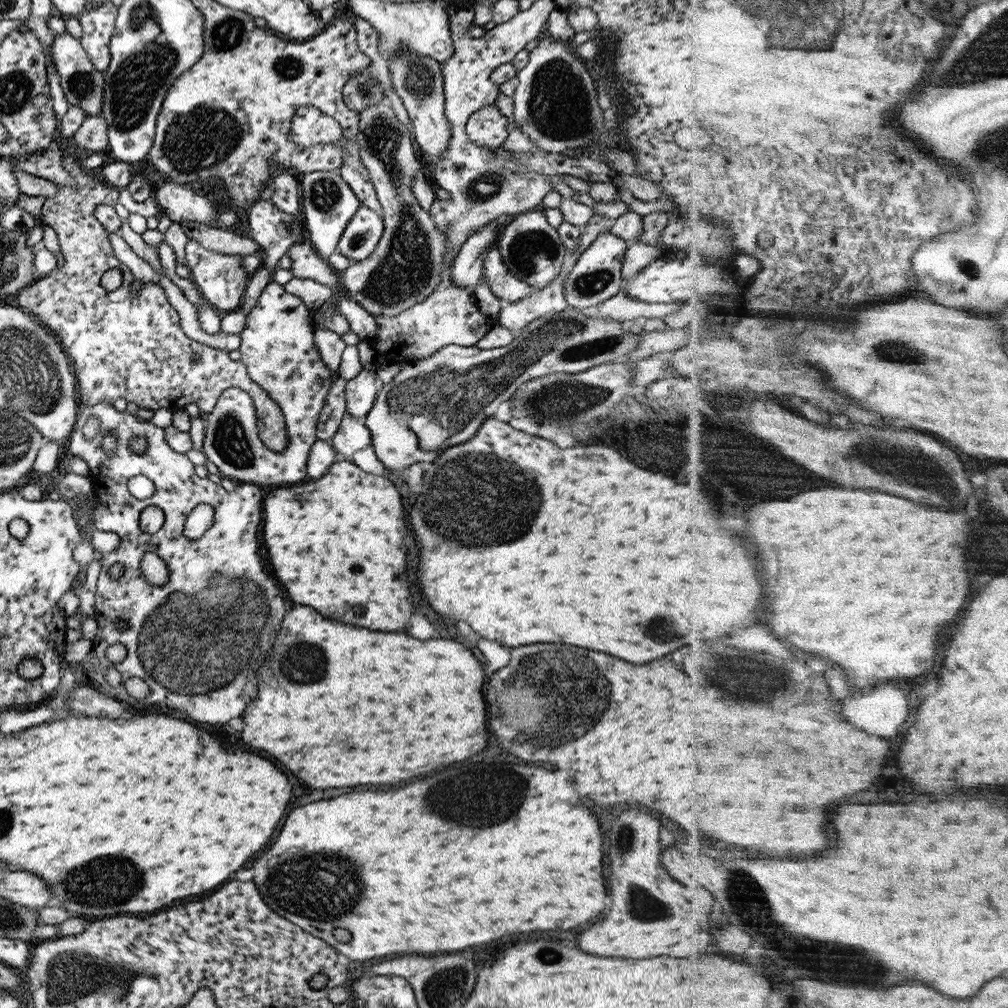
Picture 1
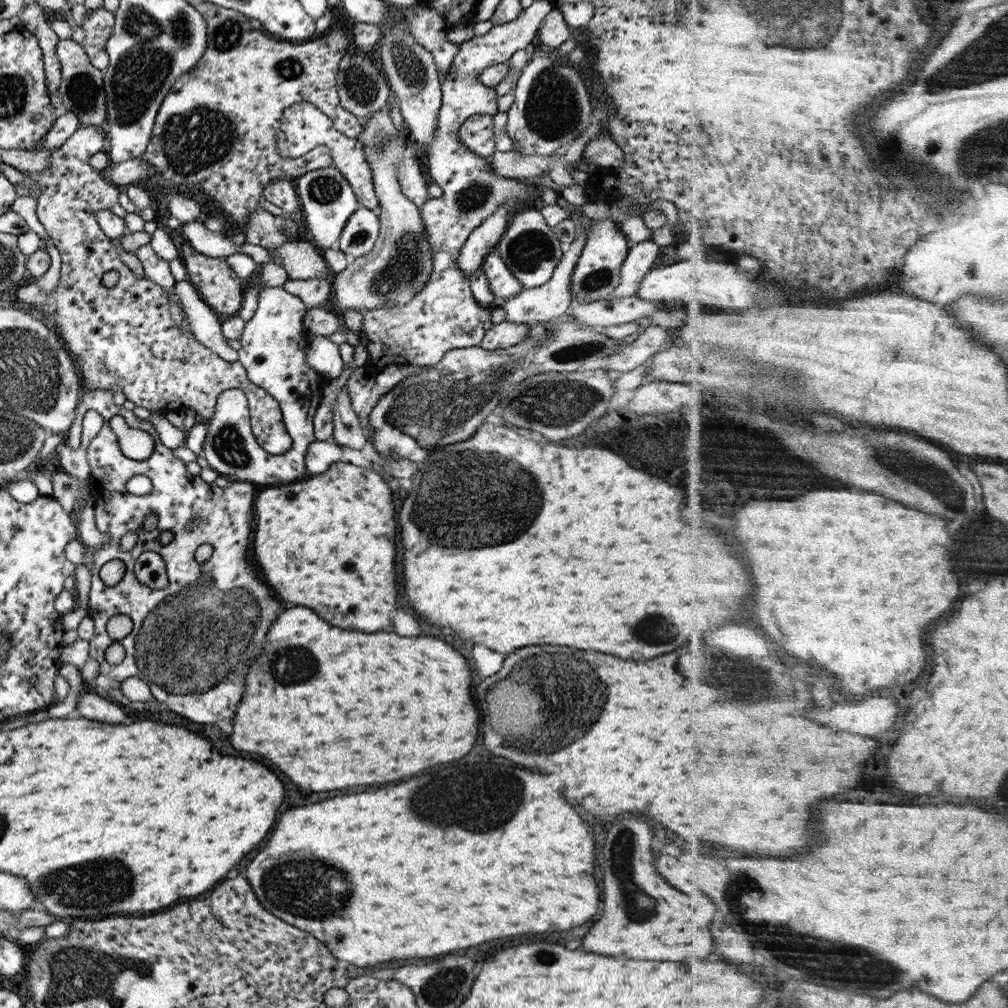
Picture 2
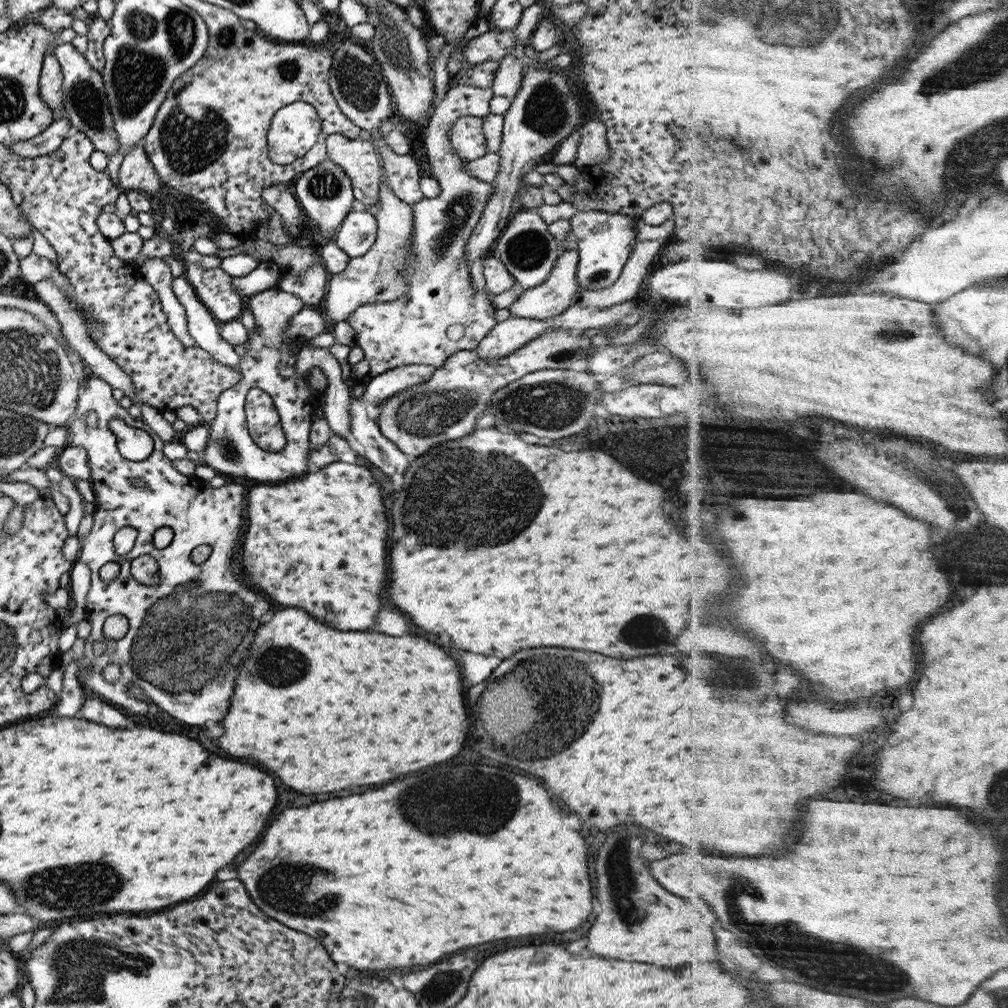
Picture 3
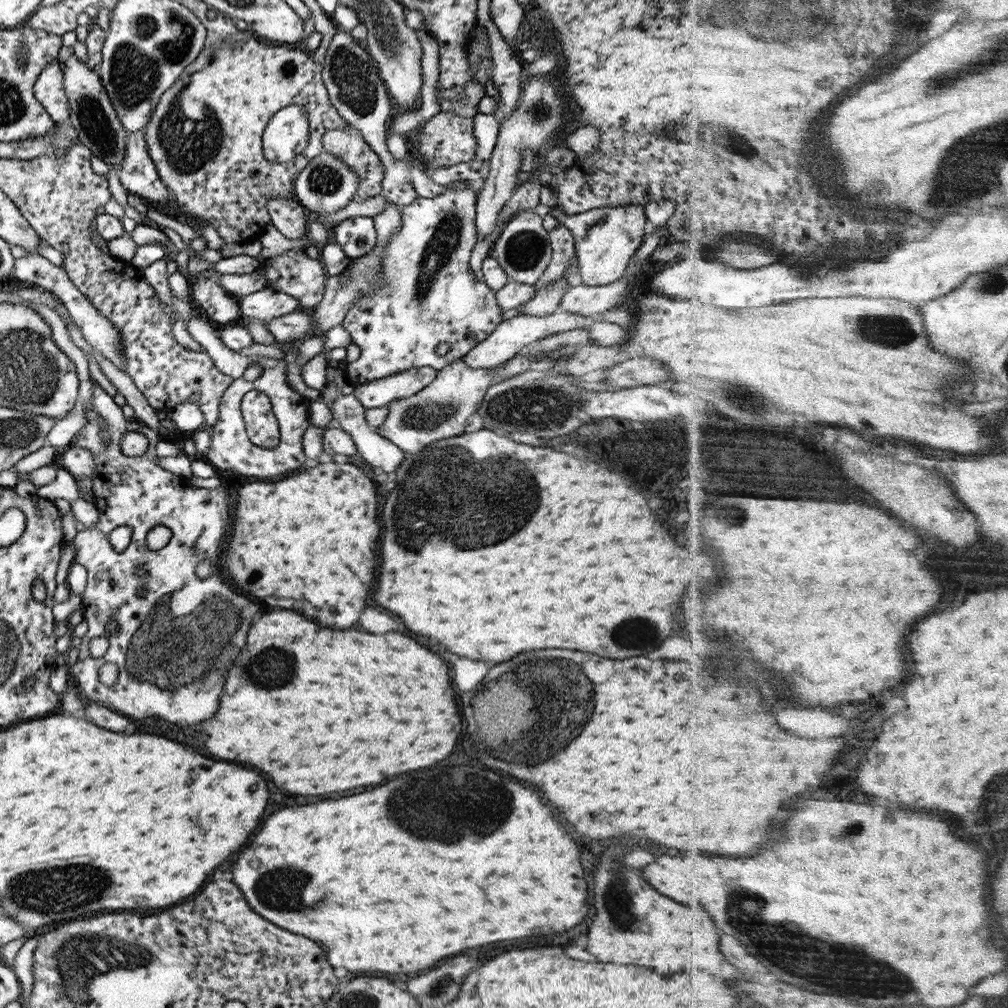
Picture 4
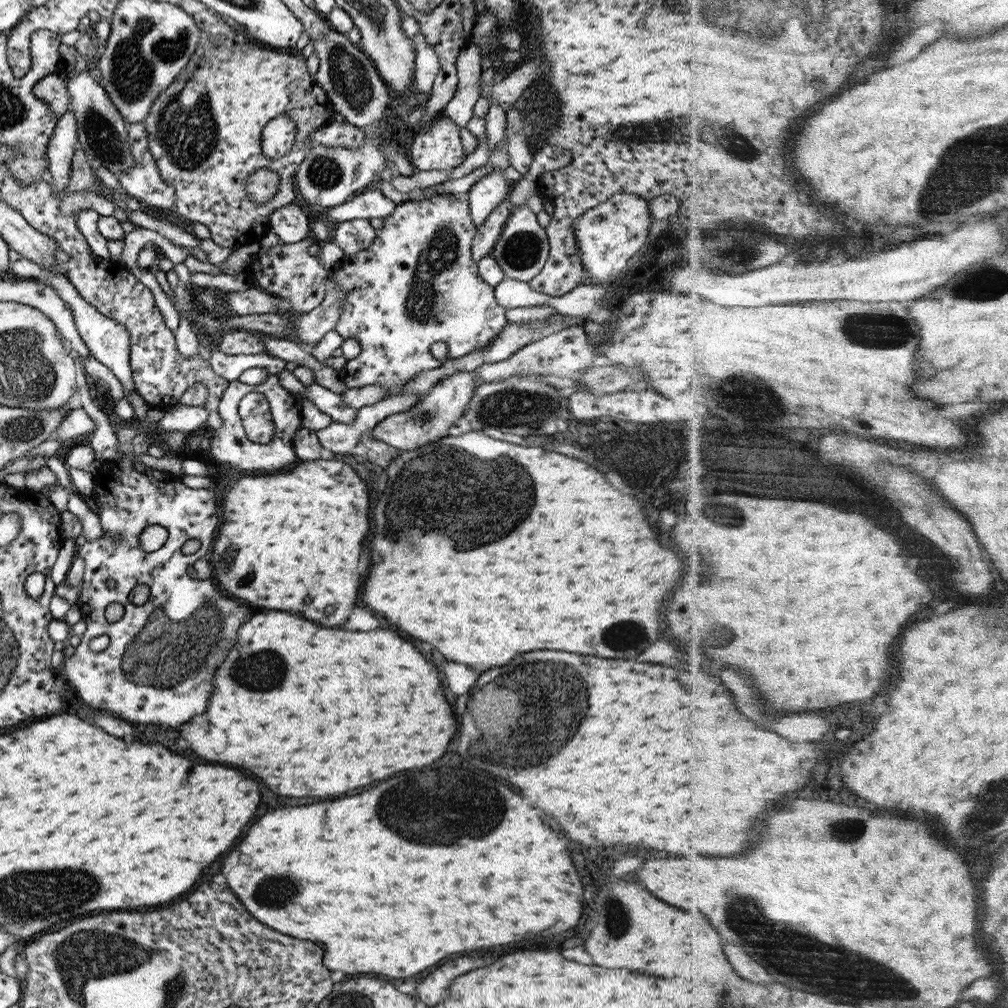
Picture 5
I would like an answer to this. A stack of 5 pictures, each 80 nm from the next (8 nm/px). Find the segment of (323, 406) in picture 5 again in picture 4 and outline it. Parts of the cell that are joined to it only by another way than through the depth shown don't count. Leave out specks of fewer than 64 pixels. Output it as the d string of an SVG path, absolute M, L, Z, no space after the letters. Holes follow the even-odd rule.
M351 393L334 398L327 409L330 417L337 420L339 426L351 437L356 450L359 450L360 455L356 458L358 462L361 462L359 458L363 458L383 472L397 470L403 460L403 452L366 423L366 409Z

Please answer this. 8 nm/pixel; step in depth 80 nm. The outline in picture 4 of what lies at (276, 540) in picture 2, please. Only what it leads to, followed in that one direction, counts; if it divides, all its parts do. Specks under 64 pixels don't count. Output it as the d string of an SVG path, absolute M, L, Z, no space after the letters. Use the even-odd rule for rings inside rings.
M356 459L350 462L338 464L331 460L325 463L318 463L315 467L309 469L300 469L303 472L297 472L289 478L277 480L277 482L245 482L245 484L234 486L233 496L235 506L233 506L233 530L229 532L227 542L223 544L223 552L219 553L219 566L225 576L229 576L239 588L239 592L255 598L257 602L263 602L271 608L285 608L285 610L295 610L303 614L305 618L313 620L315 624L323 628L351 628L357 624L359 614L367 606L367 594L373 588L375 580L375 558L377 558L377 540L379 540L379 522L377 522L377 502L375 502L375 488L373 482L363 474L359 468L361 464Z

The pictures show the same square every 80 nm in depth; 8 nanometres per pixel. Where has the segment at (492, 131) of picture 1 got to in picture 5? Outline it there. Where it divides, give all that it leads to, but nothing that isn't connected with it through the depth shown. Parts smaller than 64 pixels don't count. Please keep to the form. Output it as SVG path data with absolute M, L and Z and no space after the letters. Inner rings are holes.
M439 112L429 127L413 138L409 162L414 172L451 170L465 160L457 126L449 117Z

